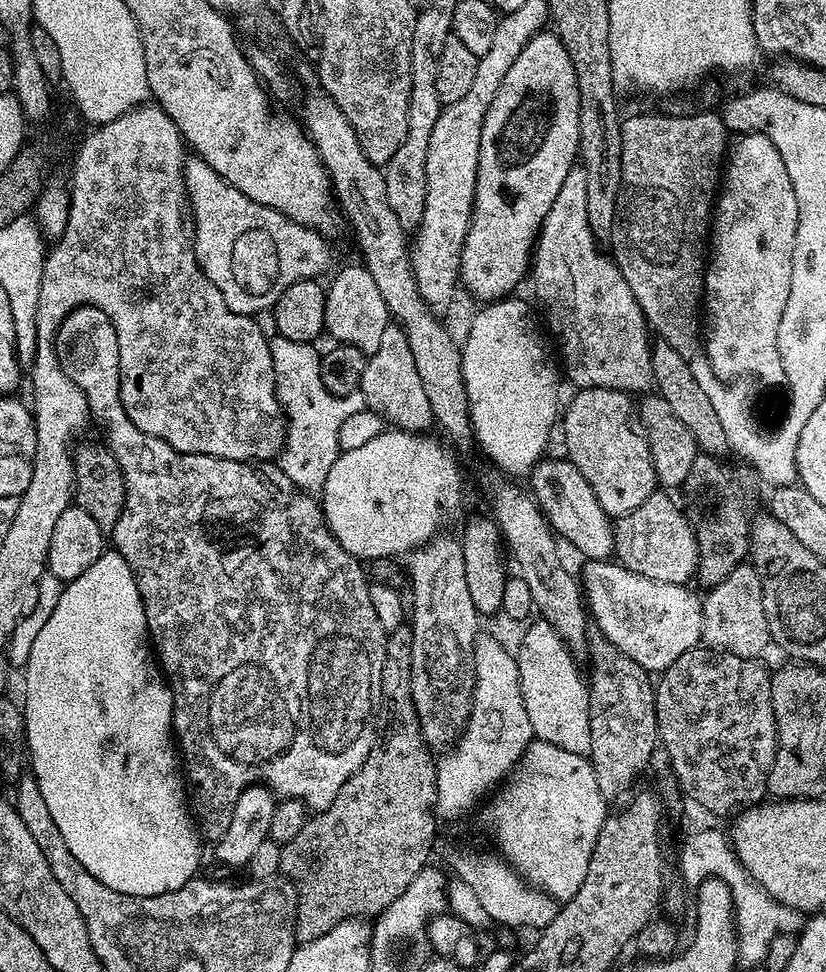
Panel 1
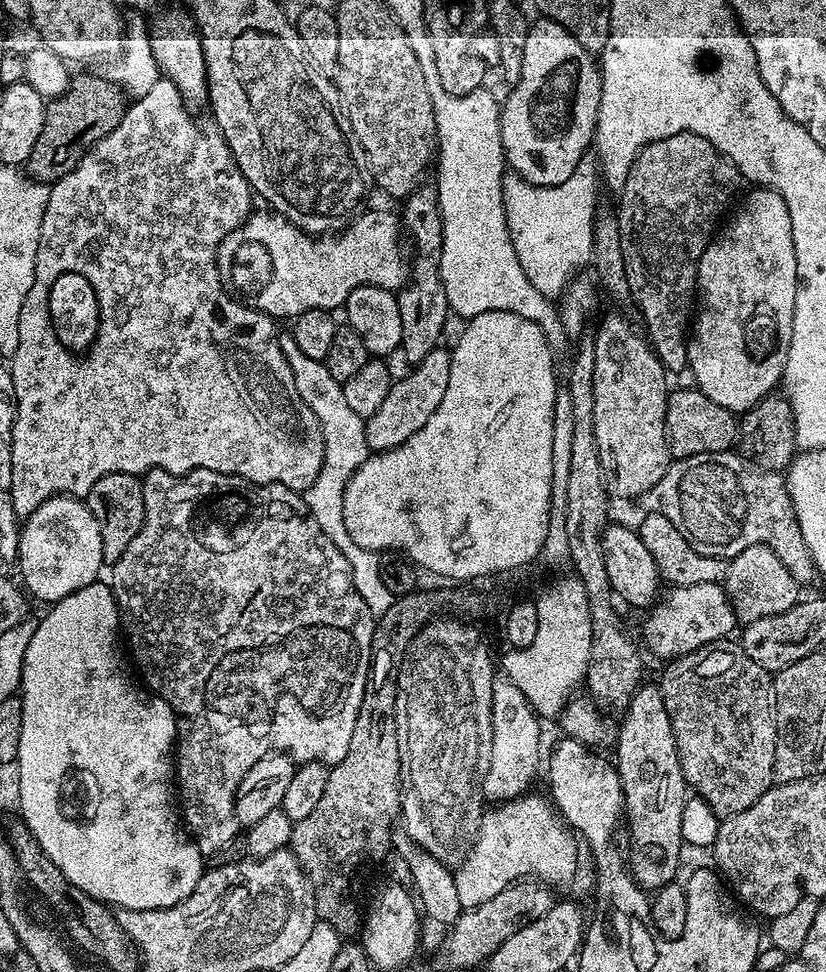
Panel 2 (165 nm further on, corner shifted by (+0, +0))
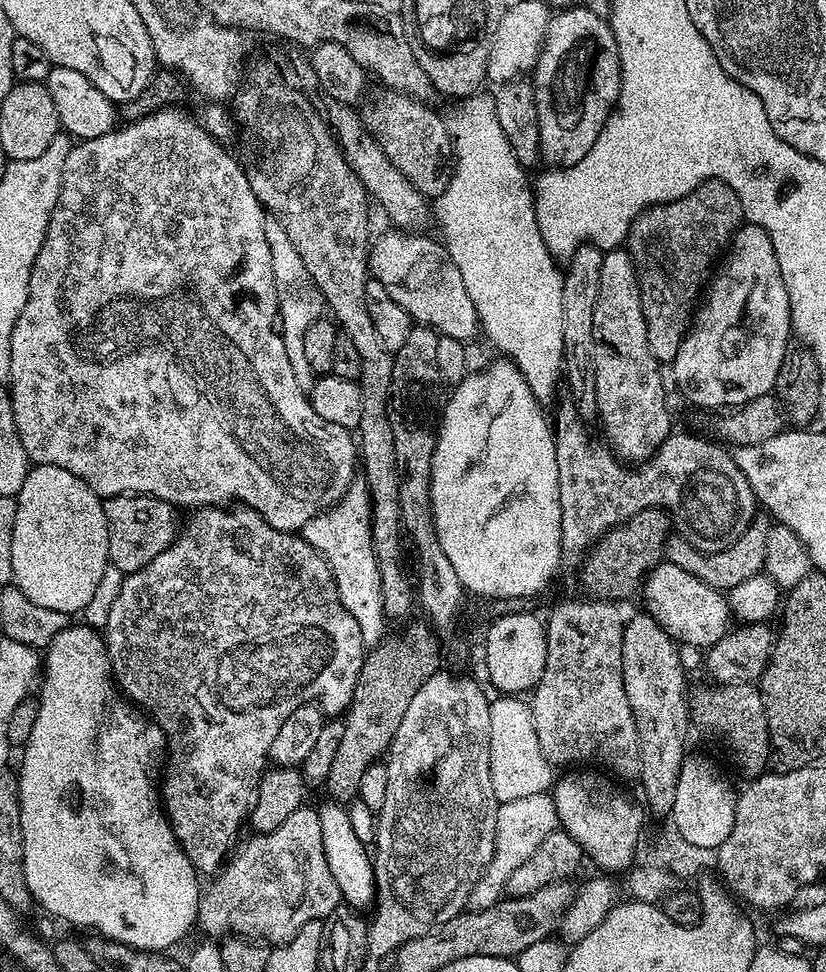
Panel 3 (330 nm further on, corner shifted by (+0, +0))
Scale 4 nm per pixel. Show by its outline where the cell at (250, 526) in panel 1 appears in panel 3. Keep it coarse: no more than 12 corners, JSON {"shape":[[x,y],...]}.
{"shape":[[197,508],[102,635],[216,874],[266,746],[347,713],[366,646],[327,560]]}

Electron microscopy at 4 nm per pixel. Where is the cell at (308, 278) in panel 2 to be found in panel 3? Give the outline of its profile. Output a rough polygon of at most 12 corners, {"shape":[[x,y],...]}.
{"shape":[[435,235],[373,239],[371,279],[417,325],[471,342],[480,319]]}

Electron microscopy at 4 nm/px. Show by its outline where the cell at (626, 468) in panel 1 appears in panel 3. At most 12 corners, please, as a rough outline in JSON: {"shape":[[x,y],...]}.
{"shape":[[604,252],[594,306],[596,410],[625,462],[674,425],[640,278]]}

